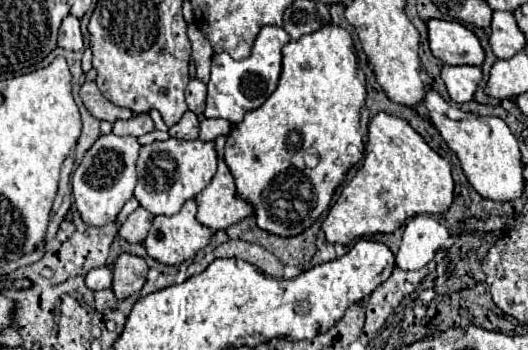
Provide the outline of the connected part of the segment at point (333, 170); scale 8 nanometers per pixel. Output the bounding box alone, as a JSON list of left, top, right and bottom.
[224,25,366,237]

